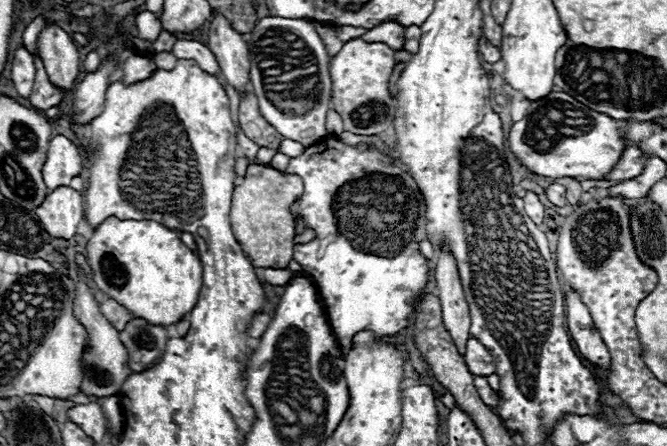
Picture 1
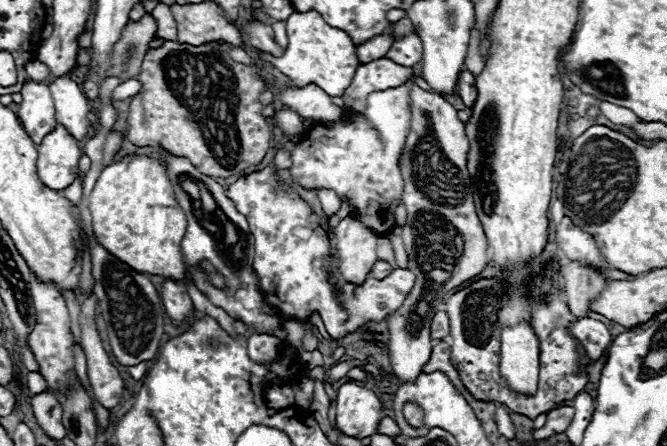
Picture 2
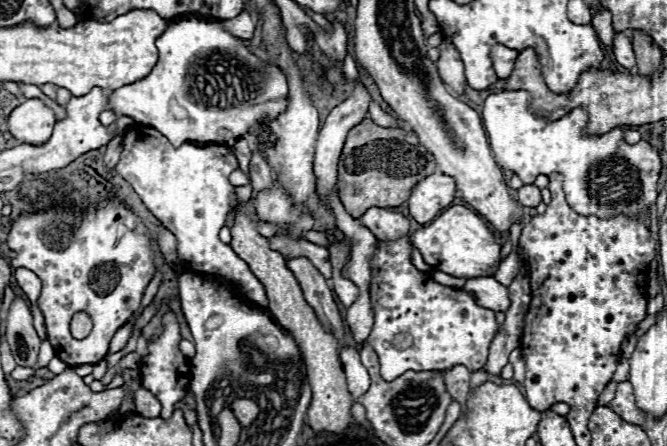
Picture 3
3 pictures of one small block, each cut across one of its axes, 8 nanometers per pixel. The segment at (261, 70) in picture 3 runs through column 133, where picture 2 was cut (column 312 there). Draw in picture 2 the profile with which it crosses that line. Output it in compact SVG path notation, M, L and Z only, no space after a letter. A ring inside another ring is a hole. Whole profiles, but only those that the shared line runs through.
M308 84L304 88L282 86L280 88L280 100L284 106L294 108L300 116L318 120L322 124L340 122L344 116L344 110L338 108L332 102L332 98L322 88L318 88L316 84Z

